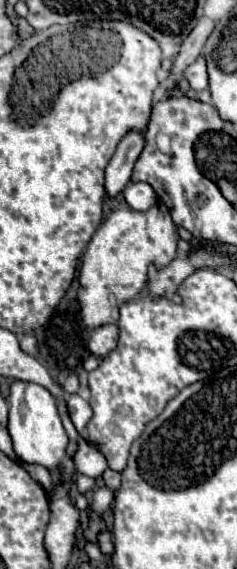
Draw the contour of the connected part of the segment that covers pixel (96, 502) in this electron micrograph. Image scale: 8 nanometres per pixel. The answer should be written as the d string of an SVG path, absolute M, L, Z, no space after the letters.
M107 486L103 488L97 488L95 494L93 494L93 502L91 502L91 510L97 512L97 514L103 514L111 508L113 504L113 492L107 490Z

